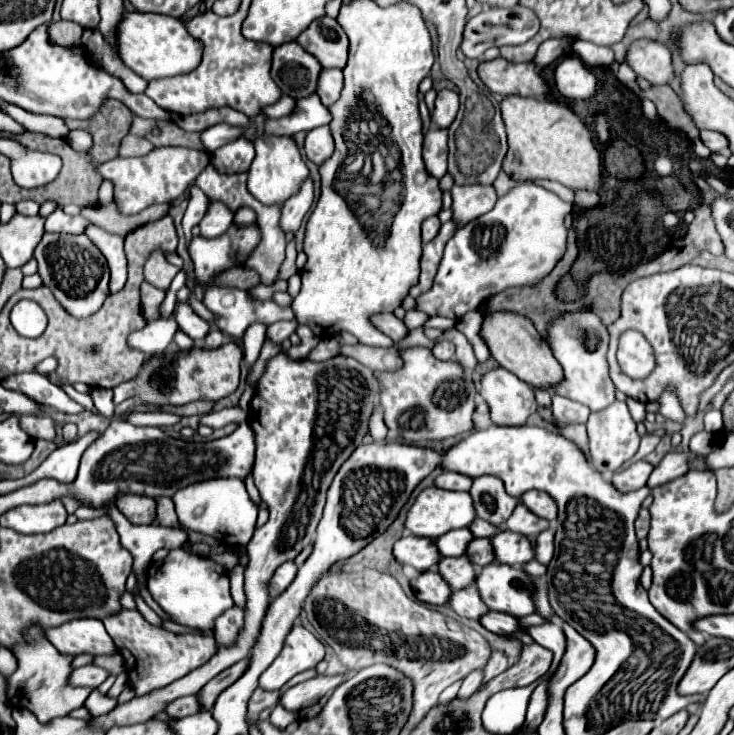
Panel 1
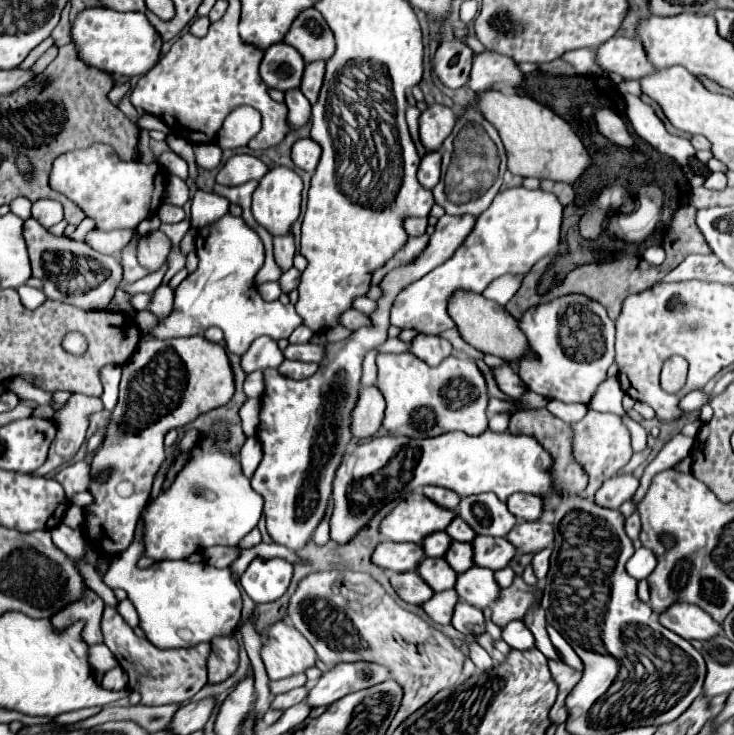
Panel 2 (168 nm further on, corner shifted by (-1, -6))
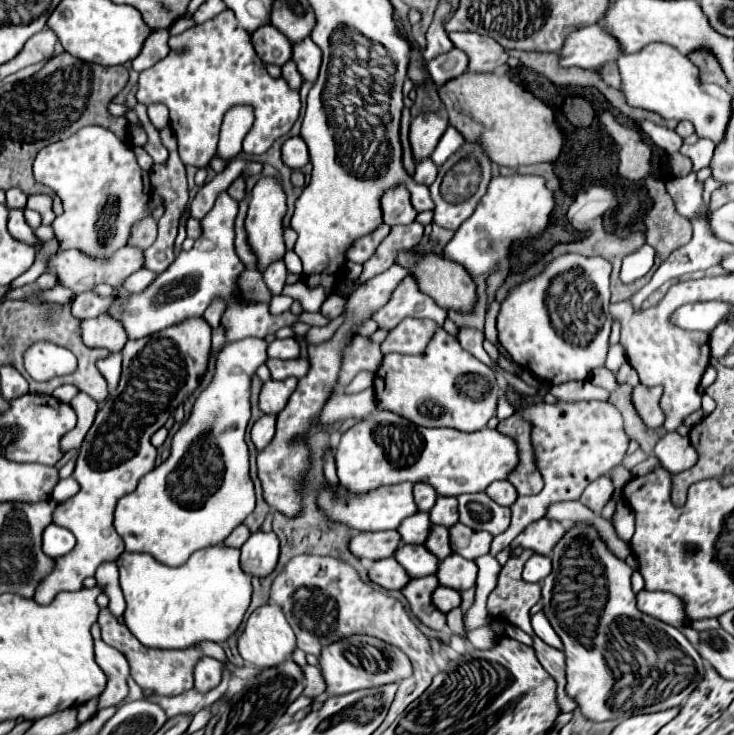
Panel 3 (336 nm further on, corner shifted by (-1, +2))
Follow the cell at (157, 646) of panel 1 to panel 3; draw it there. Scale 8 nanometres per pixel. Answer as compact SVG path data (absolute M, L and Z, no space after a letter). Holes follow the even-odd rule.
M103 608L99 612L99 626L101 626L101 638L117 648L127 660L129 660L129 666L131 666L131 676L133 680L145 688L145 690L151 690L153 694L161 694L161 696L175 696L175 694L181 694L185 690L191 690L193 688L193 668L195 664L199 662L199 658L203 656L209 656L209 658L215 658L219 662L227 662L225 658L225 652L219 644L215 642L201 642L197 646L191 646L191 648L183 648L183 650L159 650L159 648L145 648L139 640L135 640L135 636L129 632L129 628L125 624L121 624L107 608Z

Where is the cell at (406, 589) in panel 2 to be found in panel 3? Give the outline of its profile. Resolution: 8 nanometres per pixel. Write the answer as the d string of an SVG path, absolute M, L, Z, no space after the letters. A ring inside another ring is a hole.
M395 558L375 560L367 572L369 572L371 582L375 582L387 590L399 590L409 582L409 574L397 564Z

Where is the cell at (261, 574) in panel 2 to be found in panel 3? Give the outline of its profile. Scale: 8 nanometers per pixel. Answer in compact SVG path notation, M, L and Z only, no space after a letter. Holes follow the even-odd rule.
M253 532L241 546L241 568L251 576L267 576L279 558L279 540L273 532Z

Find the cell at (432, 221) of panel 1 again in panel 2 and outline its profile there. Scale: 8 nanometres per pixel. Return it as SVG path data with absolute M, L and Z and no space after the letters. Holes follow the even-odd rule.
M409 218L405 220L405 230L409 236L423 236L427 230L427 218Z

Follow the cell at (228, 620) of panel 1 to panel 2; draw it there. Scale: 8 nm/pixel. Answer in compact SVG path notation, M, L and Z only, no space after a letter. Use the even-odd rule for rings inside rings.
M235 634L231 636L215 636L211 640L211 656L207 662L209 682L223 682L237 670L239 662L239 642Z

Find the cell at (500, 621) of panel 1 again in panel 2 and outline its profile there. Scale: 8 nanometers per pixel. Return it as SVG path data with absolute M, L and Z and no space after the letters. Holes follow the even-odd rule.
M459 602L455 606L455 612L453 612L453 622L451 622L459 632L463 632L465 636L471 636L471 634L483 634L485 632L485 616L479 608L471 606L471 604L463 604Z

